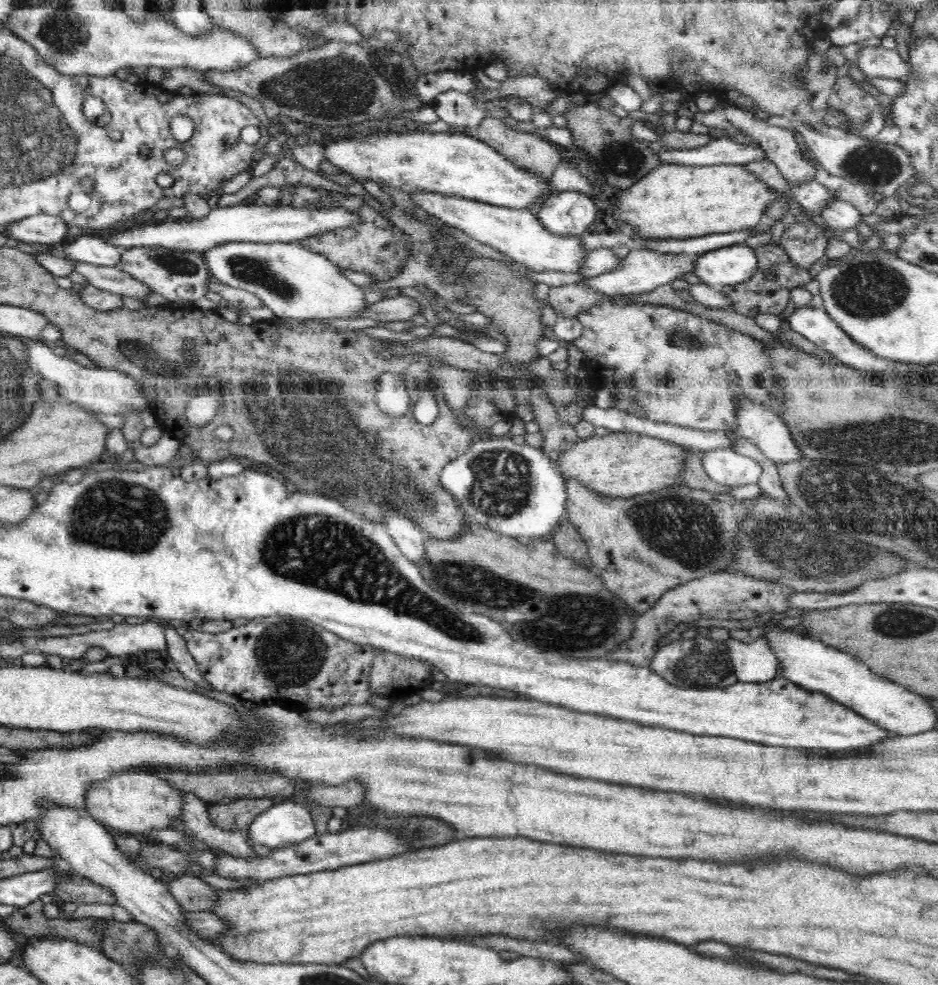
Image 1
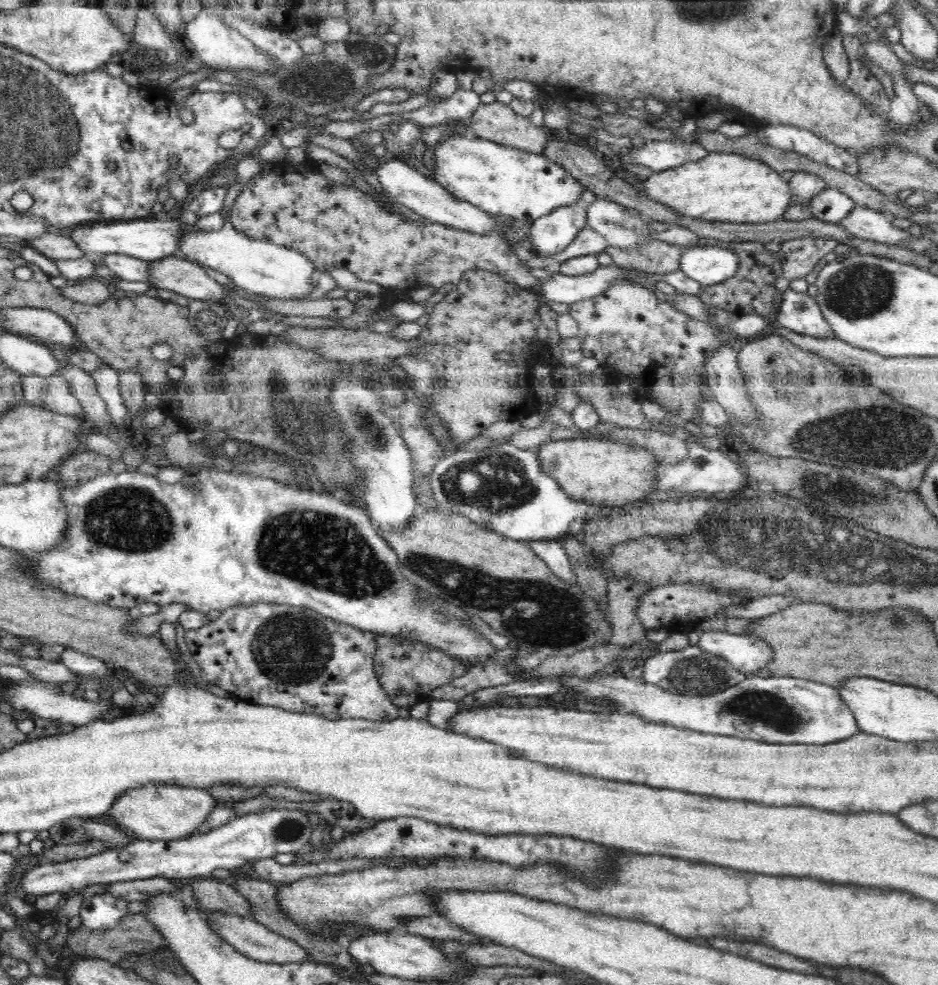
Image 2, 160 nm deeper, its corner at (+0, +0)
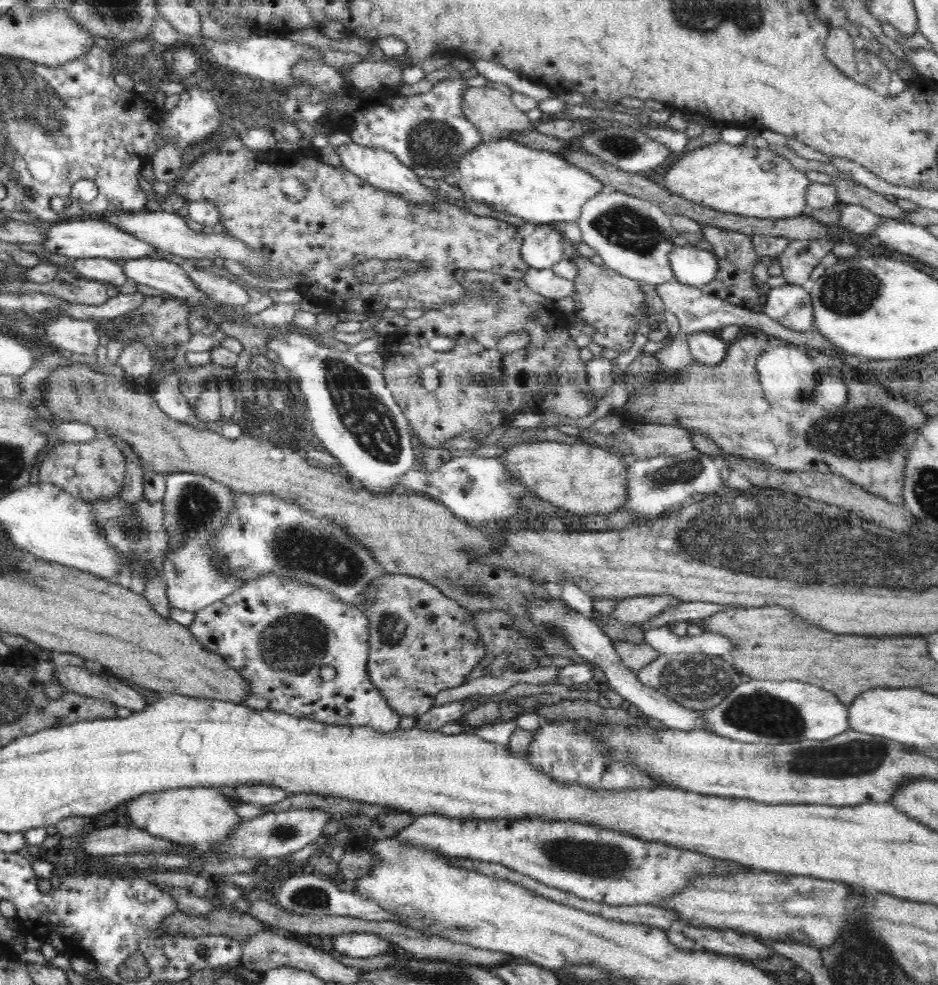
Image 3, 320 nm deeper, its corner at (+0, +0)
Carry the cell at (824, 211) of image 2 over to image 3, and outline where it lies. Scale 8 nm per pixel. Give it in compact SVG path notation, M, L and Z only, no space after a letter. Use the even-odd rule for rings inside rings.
M838 202L836 207L840 211L839 225L856 235L871 236L872 233L877 232L879 225L887 220L884 216L878 216L854 204Z

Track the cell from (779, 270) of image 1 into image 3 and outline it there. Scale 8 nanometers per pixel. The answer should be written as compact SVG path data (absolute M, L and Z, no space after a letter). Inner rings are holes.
M702 225L703 239L710 242L713 246L713 252L720 261L718 266L718 274L712 282L699 286L706 294L718 297L730 304L752 309L758 302L758 286L760 284L754 283L753 270L755 265L759 262L759 258L752 246L752 238L740 232L732 230L718 229L714 226Z

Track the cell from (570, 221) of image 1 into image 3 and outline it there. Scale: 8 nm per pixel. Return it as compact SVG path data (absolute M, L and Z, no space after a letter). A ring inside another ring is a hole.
M546 223L536 230L529 230L522 242L521 254L528 267L546 269L565 259L560 247L564 232L560 232L559 223Z

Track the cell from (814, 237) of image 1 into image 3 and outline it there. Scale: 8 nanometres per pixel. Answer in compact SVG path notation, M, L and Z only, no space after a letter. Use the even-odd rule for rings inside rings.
M816 239L790 241L778 257L786 282L808 286L812 271L820 264L822 258L832 253L834 243Z

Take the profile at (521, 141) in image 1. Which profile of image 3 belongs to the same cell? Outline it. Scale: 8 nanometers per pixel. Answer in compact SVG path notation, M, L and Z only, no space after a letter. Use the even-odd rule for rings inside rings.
M468 87L464 91L461 106L466 118L476 126L486 139L513 139L509 138L512 133L537 130L535 126L538 121L531 121L524 111L512 103L510 96L496 88Z

